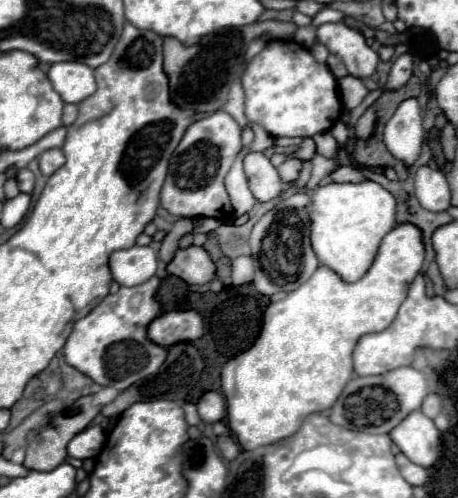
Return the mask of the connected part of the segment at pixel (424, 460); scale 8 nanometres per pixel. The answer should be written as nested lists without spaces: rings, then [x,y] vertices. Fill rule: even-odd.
[[[420,410],[406,416],[406,420],[390,432],[390,438],[406,458],[422,468],[430,468],[434,466],[434,460],[438,460],[440,432]]]

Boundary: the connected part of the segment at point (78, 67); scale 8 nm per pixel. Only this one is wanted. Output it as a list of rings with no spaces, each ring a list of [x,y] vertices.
[[[58,62],[48,70],[54,90],[68,104],[78,104],[96,90],[94,70],[82,62]]]

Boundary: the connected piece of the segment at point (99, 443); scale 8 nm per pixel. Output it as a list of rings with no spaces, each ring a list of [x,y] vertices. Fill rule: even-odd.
[[[98,424],[88,426],[84,432],[80,432],[78,436],[74,436],[70,440],[68,454],[72,458],[80,458],[80,460],[96,458],[104,446],[104,440],[106,440],[106,434],[104,434],[102,426],[98,426]]]

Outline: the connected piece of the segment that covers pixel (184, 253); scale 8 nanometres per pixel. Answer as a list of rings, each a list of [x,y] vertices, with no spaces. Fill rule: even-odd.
[[[190,246],[178,250],[168,264],[168,272],[182,278],[186,284],[206,284],[214,278],[216,266],[202,246]]]

